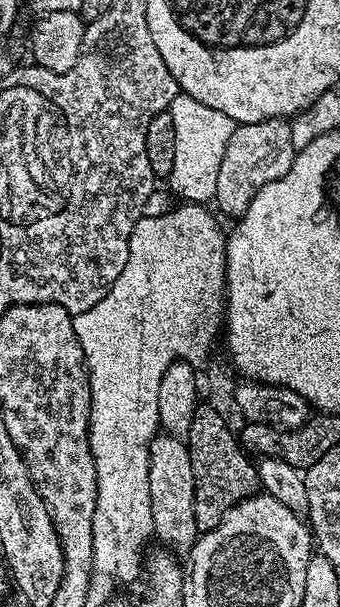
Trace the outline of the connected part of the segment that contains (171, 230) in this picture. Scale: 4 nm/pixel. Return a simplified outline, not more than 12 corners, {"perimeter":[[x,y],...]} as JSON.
{"perimeter":[[142,214],[73,316],[89,373],[93,565],[140,576],[159,381],[211,355],[226,232]]}

